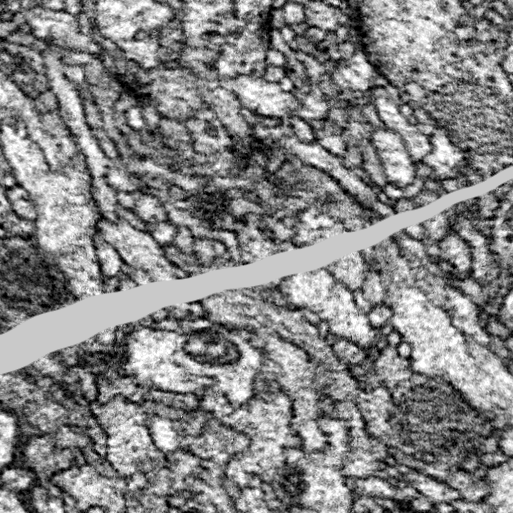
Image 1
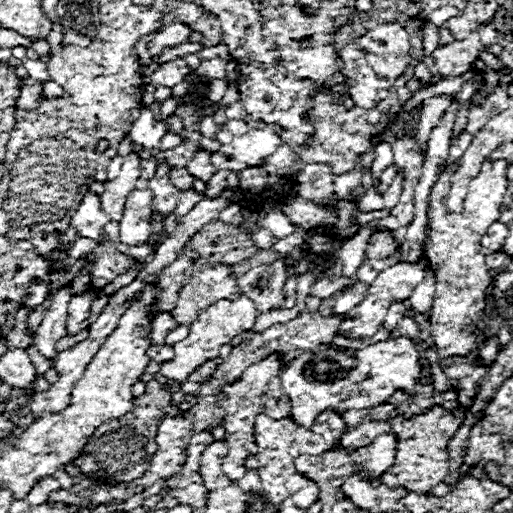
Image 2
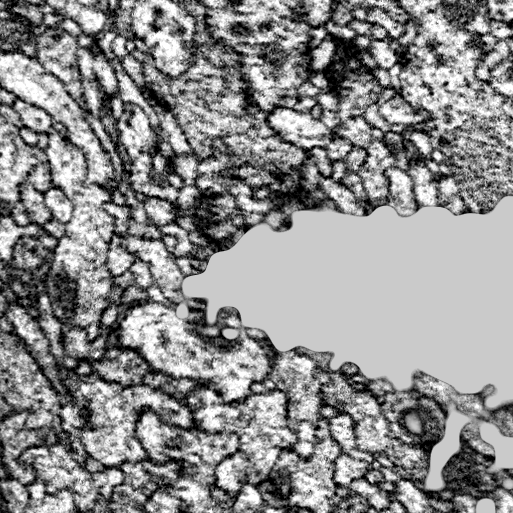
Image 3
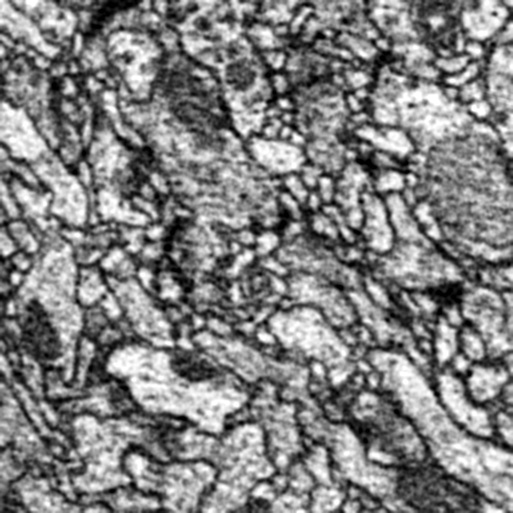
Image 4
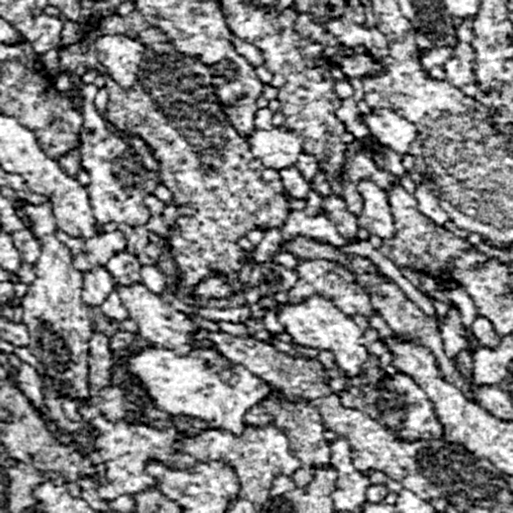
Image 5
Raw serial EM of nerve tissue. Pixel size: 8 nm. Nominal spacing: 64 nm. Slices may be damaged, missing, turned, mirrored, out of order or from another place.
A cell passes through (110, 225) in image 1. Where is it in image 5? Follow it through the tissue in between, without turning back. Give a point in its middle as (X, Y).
(158, 323)

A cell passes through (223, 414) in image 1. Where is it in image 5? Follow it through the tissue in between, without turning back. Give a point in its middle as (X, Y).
(258, 456)

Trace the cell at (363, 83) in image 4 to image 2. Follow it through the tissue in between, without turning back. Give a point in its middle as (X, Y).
(170, 74)

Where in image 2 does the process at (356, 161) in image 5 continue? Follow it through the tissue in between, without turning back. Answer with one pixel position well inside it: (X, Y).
(165, 196)

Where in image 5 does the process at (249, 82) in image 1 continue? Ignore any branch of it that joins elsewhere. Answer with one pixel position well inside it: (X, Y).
(278, 151)

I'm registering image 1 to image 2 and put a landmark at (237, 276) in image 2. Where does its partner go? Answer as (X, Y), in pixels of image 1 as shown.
(295, 225)

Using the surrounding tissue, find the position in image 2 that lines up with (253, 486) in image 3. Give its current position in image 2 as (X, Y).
(280, 511)

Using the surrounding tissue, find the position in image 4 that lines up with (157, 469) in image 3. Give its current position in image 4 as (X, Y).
(142, 493)

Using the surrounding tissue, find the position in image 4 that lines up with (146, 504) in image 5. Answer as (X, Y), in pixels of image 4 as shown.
(125, 503)

